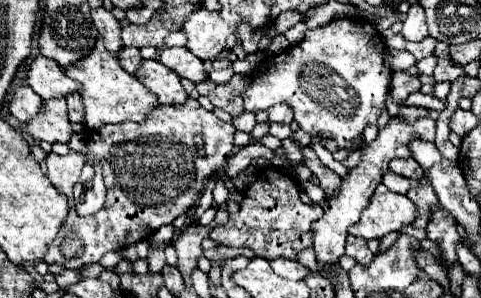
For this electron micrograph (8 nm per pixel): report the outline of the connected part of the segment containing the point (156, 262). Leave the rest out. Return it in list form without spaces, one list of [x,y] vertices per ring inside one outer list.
[[[151,247],[151,249],[149,249],[149,263],[151,263],[151,273],[153,273],[153,271],[161,271],[161,269],[165,267],[165,253],[163,253],[163,249],[155,251],[155,249]]]

